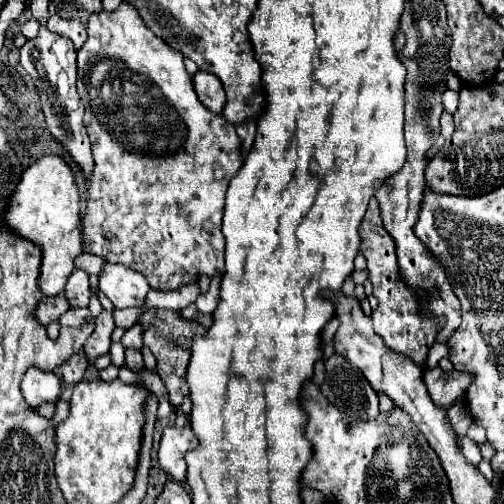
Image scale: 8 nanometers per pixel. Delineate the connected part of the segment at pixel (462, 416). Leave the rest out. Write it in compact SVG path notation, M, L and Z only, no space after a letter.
M462 405L450 407L448 409L448 419L450 419L450 423L452 423L452 427L458 435L464 435L468 431L468 427L472 425L472 417L470 417L468 409L462 407Z

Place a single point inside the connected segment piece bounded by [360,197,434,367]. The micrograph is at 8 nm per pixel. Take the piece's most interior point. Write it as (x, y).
(395, 321)

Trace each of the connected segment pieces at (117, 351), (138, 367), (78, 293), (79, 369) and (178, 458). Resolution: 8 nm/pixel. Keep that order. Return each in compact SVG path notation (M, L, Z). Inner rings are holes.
M120 342L112 343L109 354L111 363L117 367L122 367L125 364L125 349Z
M126 349L126 365L136 371L138 375L144 373L144 361L142 361L142 353L136 349Z
M76 269L64 287L64 295L70 303L70 307L88 307L90 301L90 283L88 283L88 275L80 269Z
M80 351L80 353L72 355L66 363L58 365L58 367L54 369L54 375L60 379L62 385L74 385L74 383L78 383L78 381L82 379L86 367L88 367L88 361L86 361L84 353Z
M172 425L162 431L162 439L158 447L158 463L178 483L182 483L186 475L184 453L194 445L198 445L198 439L194 437L194 431L190 429L190 425L184 425L182 429Z

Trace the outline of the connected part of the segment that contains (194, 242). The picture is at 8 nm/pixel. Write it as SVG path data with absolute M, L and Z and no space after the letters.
M122 1L116 11L102 9L100 13L92 13L86 23L86 31L88 31L88 39L78 49L78 95L86 107L84 125L90 135L92 155L96 165L92 173L92 183L86 189L86 211L82 219L84 251L98 257L106 257L106 261L110 263L120 263L128 269L142 273L150 283L150 287L158 291L166 291L166 289L172 291L172 289L178 289L182 283L196 283L200 275L212 277L216 271L222 273L224 271L224 235L220 231L220 225L222 225L222 211L224 211L224 195L232 175L242 167L240 139L236 135L234 125L230 125L228 121L222 121L220 115L212 113L200 103L192 87L192 77L184 69L182 53L172 49L158 35L154 35L132 3Z

